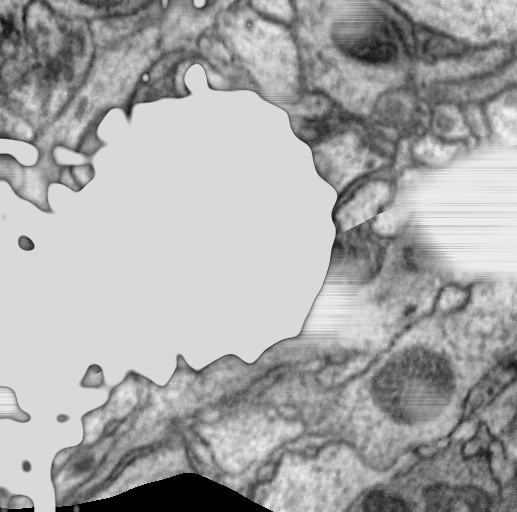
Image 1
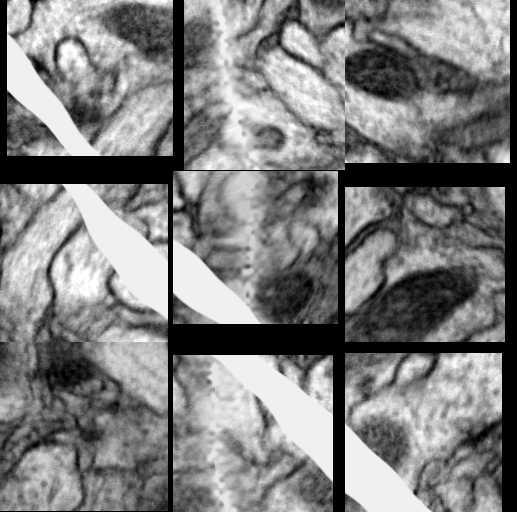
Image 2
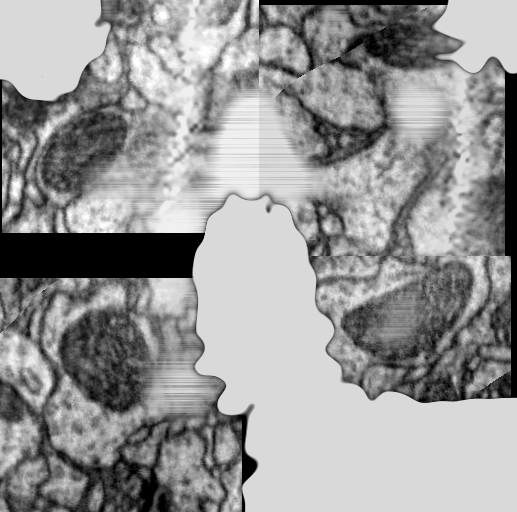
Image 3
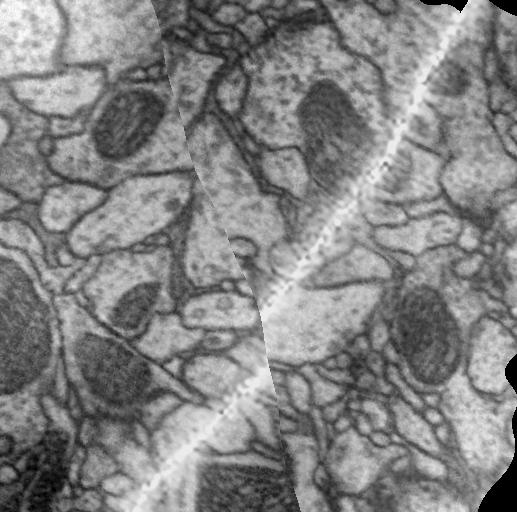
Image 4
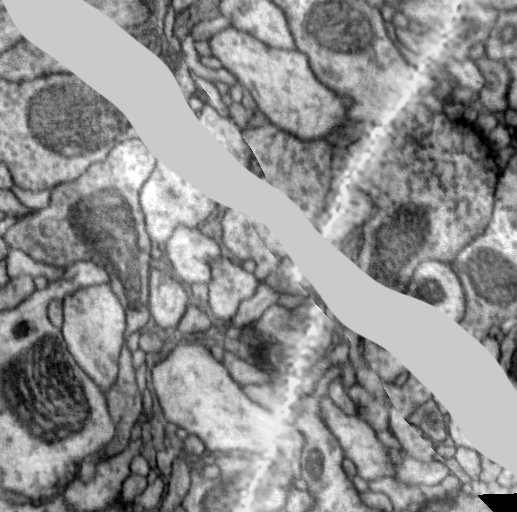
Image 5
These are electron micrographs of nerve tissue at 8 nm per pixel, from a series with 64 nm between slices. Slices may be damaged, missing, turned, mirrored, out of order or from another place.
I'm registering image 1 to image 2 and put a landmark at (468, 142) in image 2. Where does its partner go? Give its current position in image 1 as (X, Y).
(465, 99)

